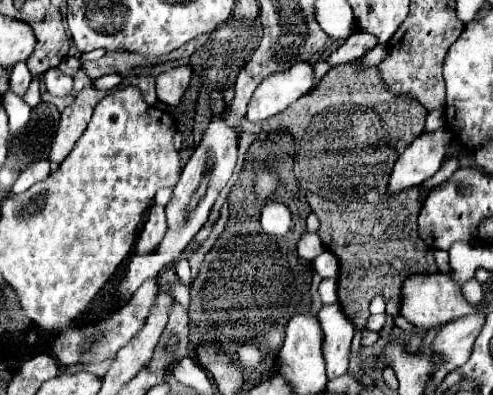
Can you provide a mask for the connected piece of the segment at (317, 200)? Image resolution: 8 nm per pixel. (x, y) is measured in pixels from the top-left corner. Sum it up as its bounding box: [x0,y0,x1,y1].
[242,62,438,330]

